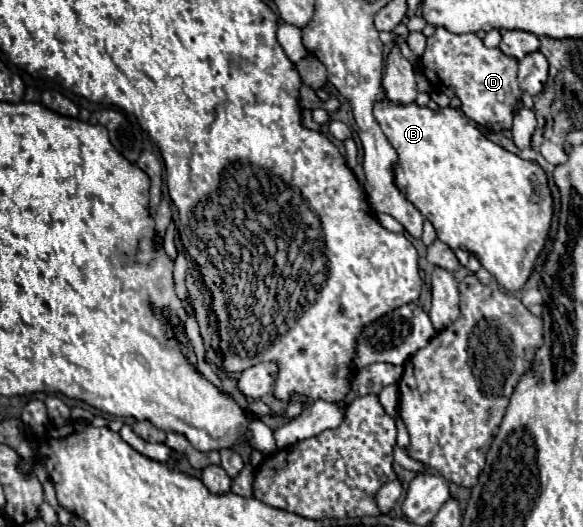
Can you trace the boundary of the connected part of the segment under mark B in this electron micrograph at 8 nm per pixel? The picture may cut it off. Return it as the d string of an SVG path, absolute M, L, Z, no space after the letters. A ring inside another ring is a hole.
M378 100L374 104L374 118L398 154L398 162L394 166L396 188L400 188L404 198L432 222L438 240L448 244L452 250L466 248L468 252L474 252L482 266L506 290L522 288L532 272L538 252L544 246L552 222L552 196L544 170L536 162L522 160L490 142L478 126L474 126L460 110L450 106L430 110L416 102L394 104L390 100Z

